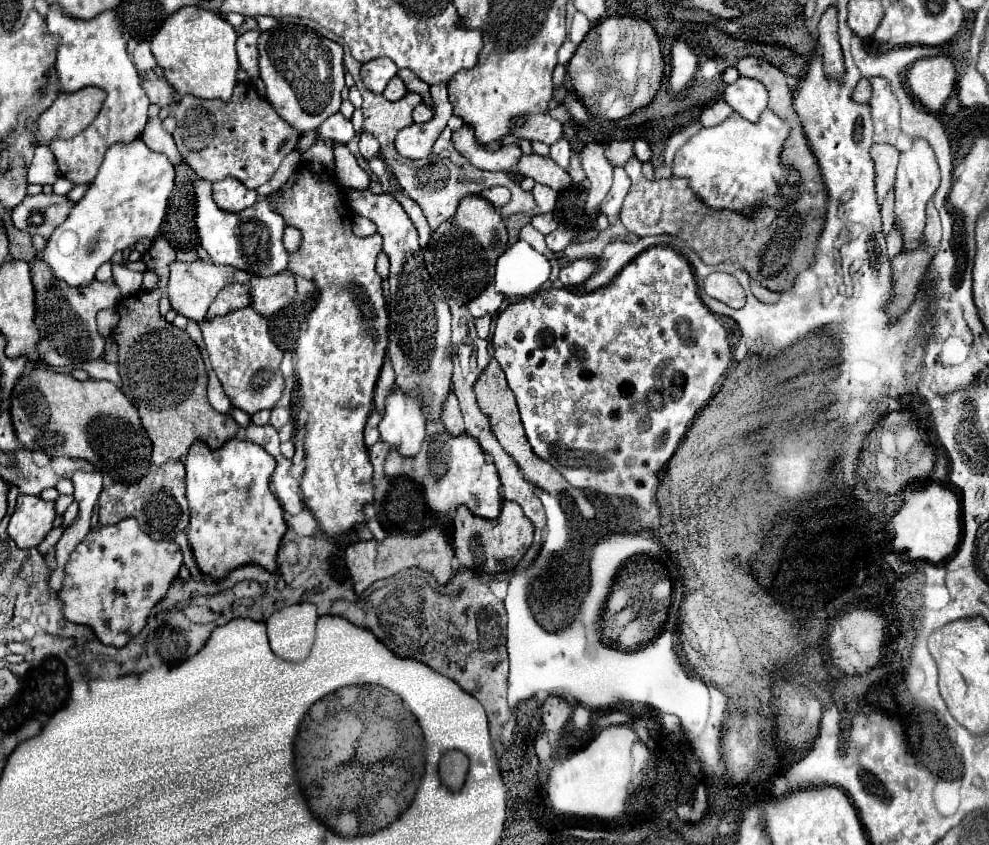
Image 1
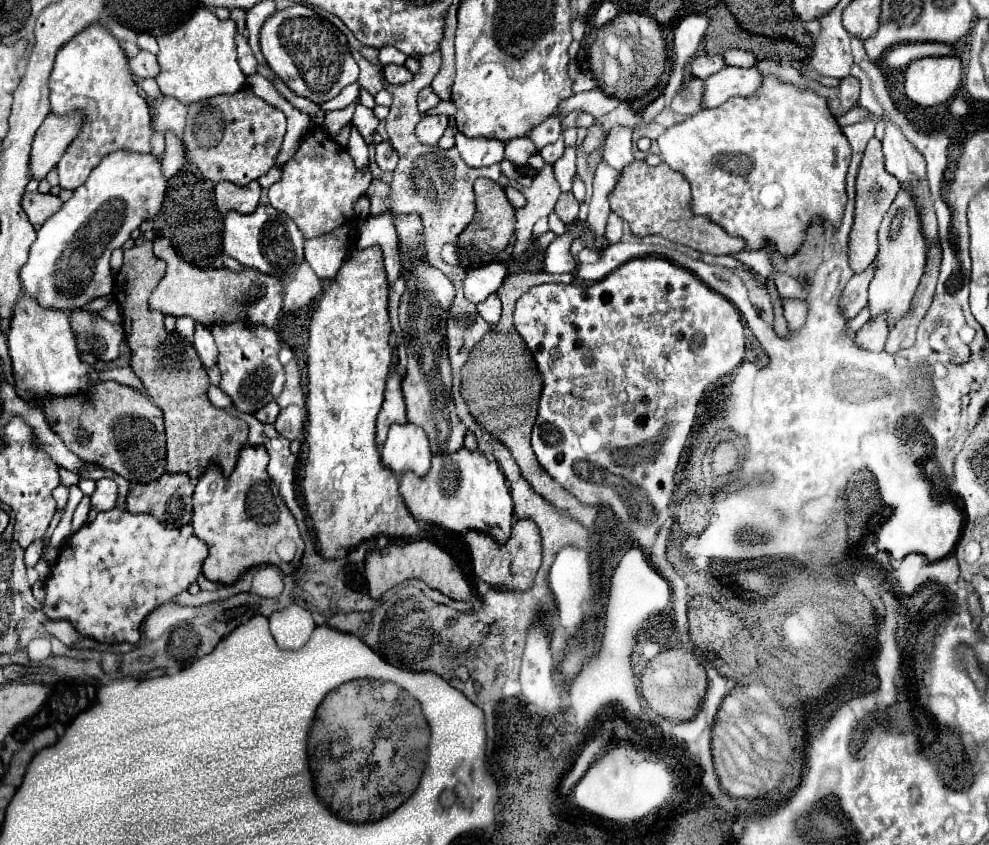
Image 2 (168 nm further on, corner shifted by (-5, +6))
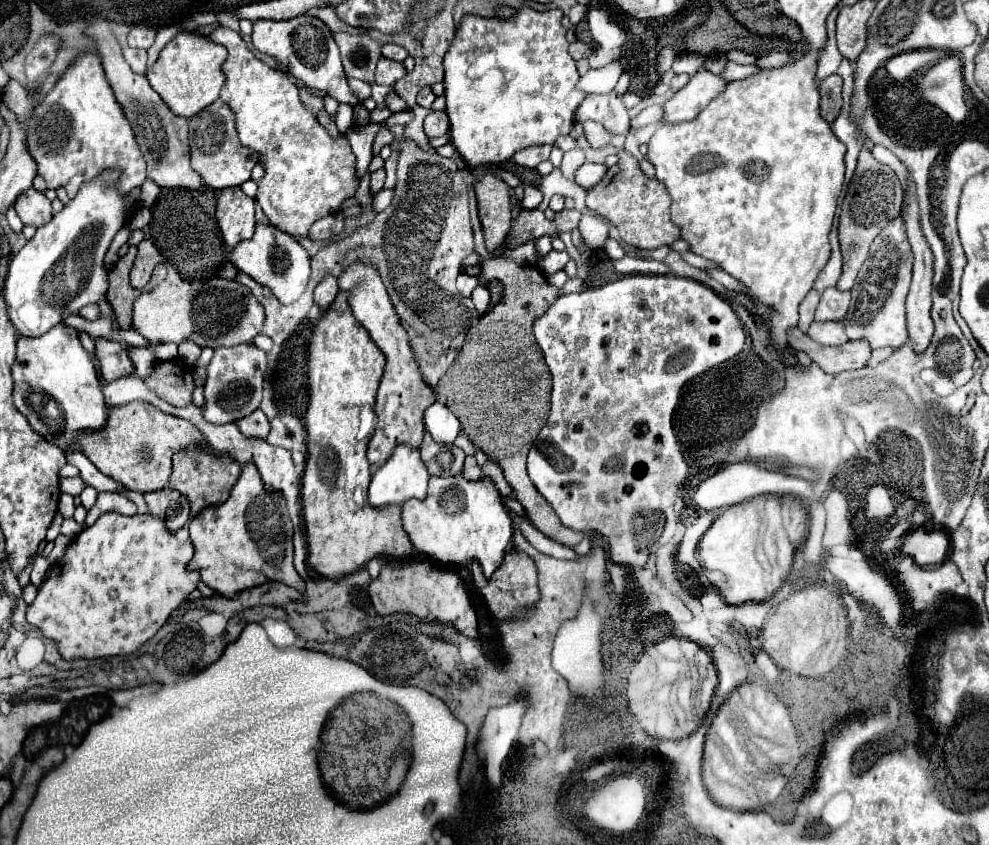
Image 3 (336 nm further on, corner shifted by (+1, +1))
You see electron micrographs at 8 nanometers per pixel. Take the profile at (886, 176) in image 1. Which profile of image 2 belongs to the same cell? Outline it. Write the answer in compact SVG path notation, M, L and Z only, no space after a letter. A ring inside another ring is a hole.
M874 148L874 152L864 152L860 172L856 178L856 216L854 216L854 226L850 232L850 260L852 260L854 272L862 272L874 260L878 250L880 222L886 216L900 186L898 178L894 178L892 174L884 170L884 154L878 150L880 148Z

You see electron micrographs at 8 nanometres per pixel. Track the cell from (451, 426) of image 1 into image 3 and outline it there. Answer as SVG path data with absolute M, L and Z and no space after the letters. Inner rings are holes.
M466 457L466 463L464 463L464 471L462 471L462 475L464 475L468 481L480 481L480 479L484 477L474 457Z

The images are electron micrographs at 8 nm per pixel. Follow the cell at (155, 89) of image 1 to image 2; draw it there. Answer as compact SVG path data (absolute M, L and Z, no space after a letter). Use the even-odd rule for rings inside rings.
M142 50L138 56L130 58L130 68L132 68L134 76L140 78L140 80L144 80L144 78L152 78L152 80L156 80L158 74L160 74L156 56L150 54L150 52L144 52L144 50Z

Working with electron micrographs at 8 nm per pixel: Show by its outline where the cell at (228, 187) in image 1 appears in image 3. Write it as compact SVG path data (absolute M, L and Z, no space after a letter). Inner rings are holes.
M230 187L220 191L216 219L222 229L224 241L234 249L240 241L252 239L256 219L254 219L254 199L244 195L240 187Z

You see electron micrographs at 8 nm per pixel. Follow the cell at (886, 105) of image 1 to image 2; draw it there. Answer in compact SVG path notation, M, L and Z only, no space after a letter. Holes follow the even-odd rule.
M882 116L882 122L886 126L884 130L884 138L882 138L882 146L884 146L884 156L886 156L886 170L890 174L894 174L902 184L910 186L912 188L912 194L920 206L920 216L922 216L922 230L924 230L924 236L928 240L928 246L932 246L936 242L936 236L938 236L938 224L936 224L936 216L934 216L934 206L932 206L932 200L930 200L930 192L928 192L928 180L926 180L926 162L924 162L924 156L906 140L906 136L902 134L902 130L888 118L888 116Z

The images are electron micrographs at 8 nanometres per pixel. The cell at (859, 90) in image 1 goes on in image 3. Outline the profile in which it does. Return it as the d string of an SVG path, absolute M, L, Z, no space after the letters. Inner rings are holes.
M830 75L820 83L820 111L821 116L832 123L842 107L842 77L840 75Z

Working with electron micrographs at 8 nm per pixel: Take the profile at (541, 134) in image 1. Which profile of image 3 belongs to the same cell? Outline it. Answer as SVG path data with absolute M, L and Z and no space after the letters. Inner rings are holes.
M572 149L572 151L566 151L566 153L564 153L564 159L562 159L560 169L562 169L562 173L564 173L572 183L576 183L574 175L576 175L578 167L584 165L584 161L586 161L584 151L582 151L582 149Z

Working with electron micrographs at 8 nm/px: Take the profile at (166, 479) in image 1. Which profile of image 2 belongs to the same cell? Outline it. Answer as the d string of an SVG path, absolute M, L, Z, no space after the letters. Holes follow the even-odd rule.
M164 472L158 480L152 480L148 484L132 484L126 494L126 510L136 514L152 514L156 520L164 522L164 526L184 526L192 520L192 492L194 484L188 478L188 474L168 474Z

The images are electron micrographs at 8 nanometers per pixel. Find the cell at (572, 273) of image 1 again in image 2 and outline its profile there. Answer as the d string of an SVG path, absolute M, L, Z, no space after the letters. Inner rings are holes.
M564 232L558 236L546 250L544 256L544 270L550 274L566 274L574 272L578 268L576 258L570 254L570 247L575 238L570 232Z

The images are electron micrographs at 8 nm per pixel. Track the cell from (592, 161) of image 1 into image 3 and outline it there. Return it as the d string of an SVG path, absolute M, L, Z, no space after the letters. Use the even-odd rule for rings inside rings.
M591 214L583 215L578 225L582 237L584 237L584 243L588 247L594 247L594 249L600 249L606 239L610 237L610 227L600 217L596 217Z

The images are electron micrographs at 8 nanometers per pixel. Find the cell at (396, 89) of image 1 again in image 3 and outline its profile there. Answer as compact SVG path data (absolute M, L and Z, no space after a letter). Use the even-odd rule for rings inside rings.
M382 57L378 61L378 67L376 67L376 83L378 85L392 85L398 79L402 79L402 75L406 75L406 69L400 61L392 61L386 57Z

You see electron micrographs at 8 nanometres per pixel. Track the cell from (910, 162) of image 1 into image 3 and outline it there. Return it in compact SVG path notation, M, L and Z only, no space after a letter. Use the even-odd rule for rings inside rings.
M896 217L872 243L870 255L864 261L854 287L848 315L844 317L844 329L850 341L864 339L872 349L892 347L900 349L908 339L906 325L906 295L912 279L912 251L906 239L900 217Z

